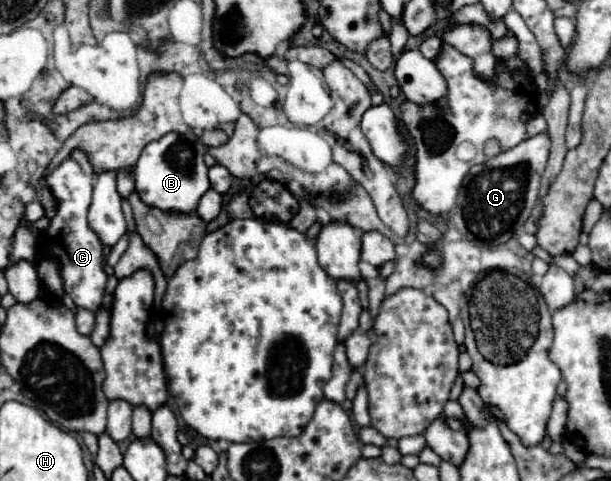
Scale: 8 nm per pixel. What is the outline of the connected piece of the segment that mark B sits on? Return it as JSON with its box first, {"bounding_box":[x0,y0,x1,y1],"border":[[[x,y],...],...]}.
{"bounding_box":[133,133,211,211],"border":[[[167,133],[161,139],[151,141],[143,149],[133,175],[141,199],[145,199],[149,207],[161,207],[163,211],[195,211],[201,195],[211,187],[201,153],[185,135],[179,133]]]}

